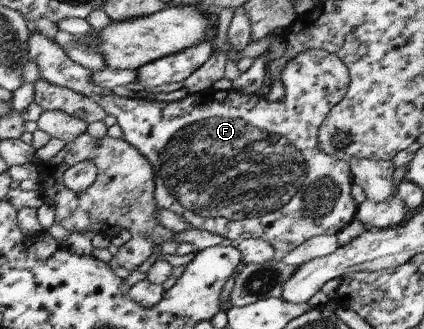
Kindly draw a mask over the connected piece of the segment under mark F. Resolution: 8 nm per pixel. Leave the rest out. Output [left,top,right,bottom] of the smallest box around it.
[26,31,357,260]

